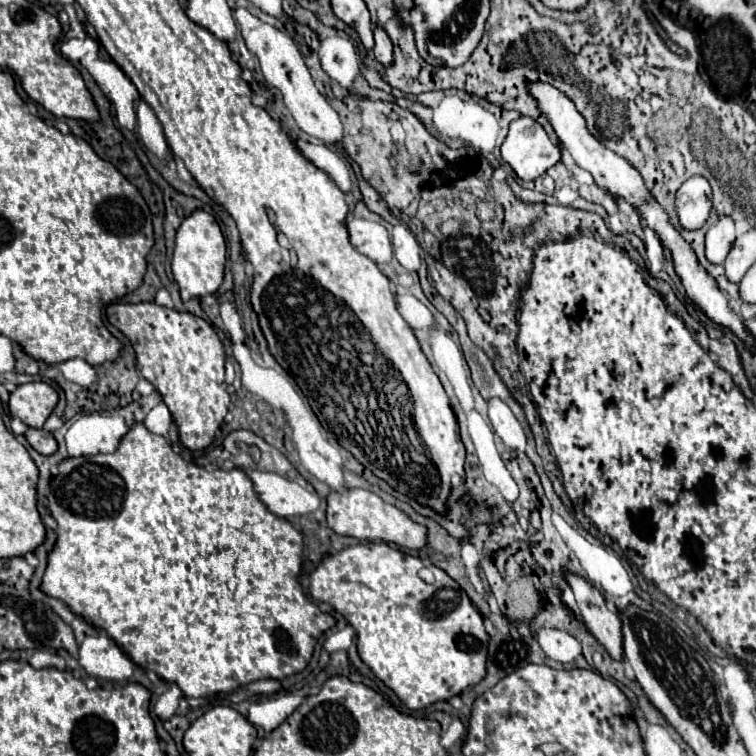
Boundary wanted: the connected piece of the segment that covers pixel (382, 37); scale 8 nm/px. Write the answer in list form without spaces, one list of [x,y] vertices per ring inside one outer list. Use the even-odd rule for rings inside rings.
[[[374,25],[374,41],[376,41],[374,49],[372,49],[374,57],[380,63],[388,65],[392,61],[392,43],[390,43],[390,37],[386,35],[386,31],[380,25]]]

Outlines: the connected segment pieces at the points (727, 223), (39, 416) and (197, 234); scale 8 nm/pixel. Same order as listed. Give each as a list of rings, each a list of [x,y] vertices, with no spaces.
[[[728,215],[720,217],[718,223],[712,225],[706,233],[706,259],[710,263],[724,263],[728,251],[732,249],[734,239],[736,239],[736,233],[734,233],[732,217]]]
[[[48,383],[18,385],[18,389],[14,393],[10,393],[10,403],[8,403],[10,415],[22,419],[22,423],[26,423],[28,427],[42,427],[44,421],[52,415],[52,411],[54,411],[56,405],[58,405],[58,393]]]
[[[196,209],[190,217],[182,221],[176,233],[176,247],[172,259],[172,273],[180,287],[182,301],[216,293],[224,279],[224,265],[226,265],[226,239],[222,235],[222,229],[210,213],[206,213],[204,209]]]

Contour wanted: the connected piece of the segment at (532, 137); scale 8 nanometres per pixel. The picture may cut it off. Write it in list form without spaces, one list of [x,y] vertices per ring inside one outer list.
[[[520,117],[510,123],[508,137],[500,151],[502,159],[524,181],[544,175],[562,159],[560,147],[552,143],[544,127],[532,117]]]

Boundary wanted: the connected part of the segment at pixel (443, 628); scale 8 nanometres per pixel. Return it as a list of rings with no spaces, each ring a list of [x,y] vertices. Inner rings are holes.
[[[366,543],[366,545],[352,545],[352,547],[346,547],[342,549],[340,553],[336,555],[328,555],[326,559],[320,561],[320,565],[312,571],[310,575],[310,595],[316,599],[316,601],[324,601],[328,603],[330,607],[334,607],[338,613],[342,613],[348,623],[356,629],[358,633],[358,653],[362,657],[362,661],[376,673],[376,677],[380,681],[384,681],[386,687],[390,687],[410,709],[424,709],[436,701],[444,701],[444,699],[450,699],[450,695],[460,695],[464,689],[480,683],[484,677],[486,677],[486,647],[488,647],[488,633],[484,629],[484,619],[480,615],[480,611],[474,607],[474,603],[470,601],[470,597],[466,595],[466,591],[454,583],[454,579],[450,579],[450,575],[446,575],[446,571],[430,565],[430,571],[434,575],[432,581],[426,581],[422,579],[420,571],[424,571],[424,563],[420,561],[420,557],[416,555],[408,555],[396,547],[390,547],[388,543]]]

